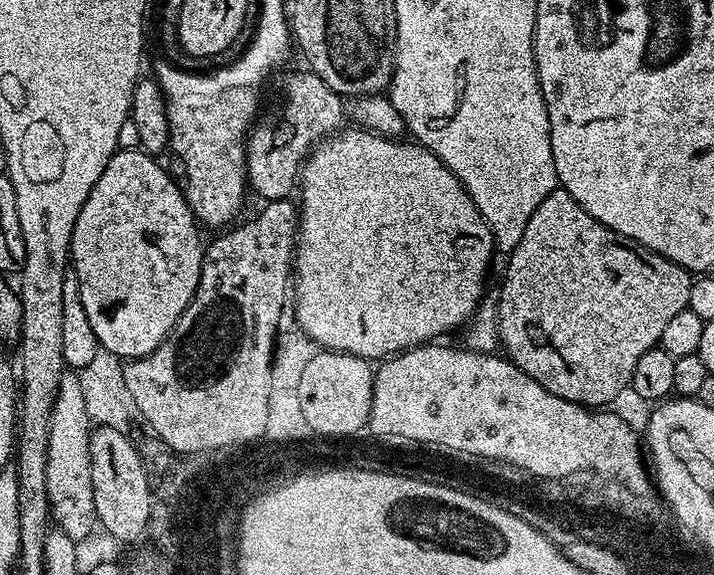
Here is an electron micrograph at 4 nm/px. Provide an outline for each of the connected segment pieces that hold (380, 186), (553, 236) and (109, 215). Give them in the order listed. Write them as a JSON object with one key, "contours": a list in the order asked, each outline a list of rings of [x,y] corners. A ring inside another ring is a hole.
{"contours":[[[[348,126],[343,130],[331,135],[327,140],[320,141],[315,148],[312,149],[311,156],[308,157],[298,181],[298,196],[300,192],[299,207],[302,209],[302,215],[298,220],[298,235],[296,238],[296,251],[294,253],[294,296],[296,292],[296,320],[300,323],[300,328],[316,343],[321,349],[329,352],[345,352],[346,354],[354,354],[358,358],[369,362],[383,362],[389,356],[397,356],[399,352],[405,352],[408,348],[419,348],[422,344],[430,344],[444,338],[447,332],[452,332],[455,328],[463,329],[475,317],[477,308],[480,307],[484,296],[484,279],[488,276],[488,267],[492,264],[492,248],[494,249],[494,241],[492,239],[492,231],[490,226],[482,218],[482,214],[474,206],[474,202],[470,198],[470,194],[462,186],[462,182],[451,172],[441,160],[436,157],[429,148],[425,148],[419,142],[411,142],[412,144],[403,144],[403,139],[388,139],[372,130],[365,130],[359,126]]],[[[557,186],[553,192],[530,214],[530,222],[526,222],[526,230],[522,234],[522,242],[518,242],[516,248],[507,253],[508,269],[505,270],[504,285],[500,288],[500,301],[495,301],[496,331],[498,344],[503,355],[518,366],[527,376],[534,378],[534,382],[541,384],[550,394],[558,394],[558,398],[566,398],[575,404],[583,404],[584,407],[593,410],[603,409],[611,400],[619,398],[623,392],[629,391],[634,374],[634,365],[638,358],[646,354],[646,350],[657,347],[662,338],[662,329],[670,323],[670,318],[678,314],[683,308],[688,307],[690,290],[694,279],[693,273],[687,272],[682,266],[670,262],[662,254],[651,252],[648,248],[626,240],[614,230],[607,228],[602,222],[598,222],[588,213],[567,190]]],[[[120,148],[106,162],[106,170],[102,170],[102,178],[94,182],[94,190],[90,190],[90,198],[82,206],[78,214],[78,222],[74,222],[72,247],[70,249],[70,267],[76,271],[78,290],[82,298],[82,307],[86,310],[86,318],[90,318],[90,327],[94,329],[94,338],[98,338],[101,349],[117,356],[121,361],[137,360],[139,356],[148,356],[170,334],[170,330],[178,322],[178,318],[186,310],[186,306],[194,298],[196,287],[200,281],[200,267],[204,261],[204,248],[200,244],[198,221],[185,200],[181,185],[172,181],[172,176],[159,164],[155,155],[149,155],[140,148]]]]}

